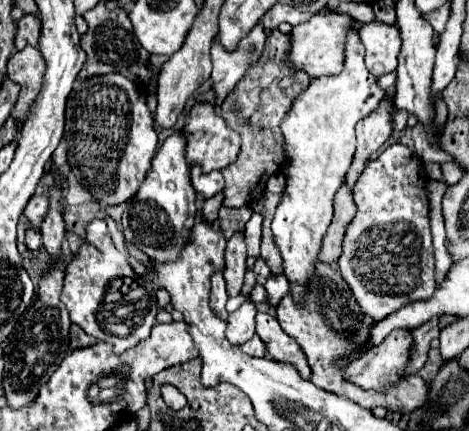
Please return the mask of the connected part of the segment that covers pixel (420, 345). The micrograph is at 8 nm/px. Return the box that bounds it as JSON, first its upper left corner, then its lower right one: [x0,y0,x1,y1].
[406,317,440,373]

